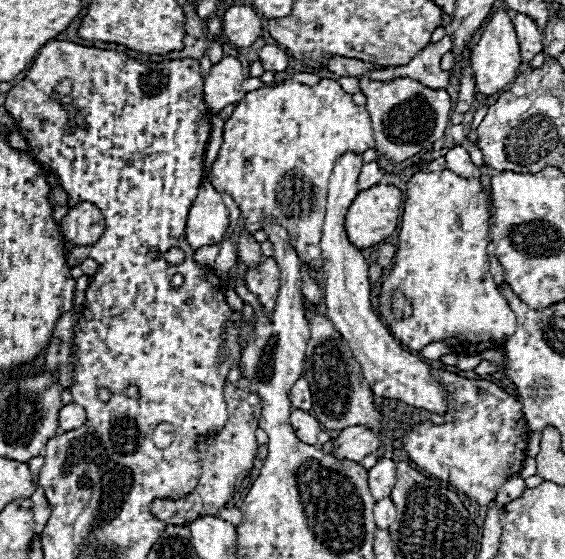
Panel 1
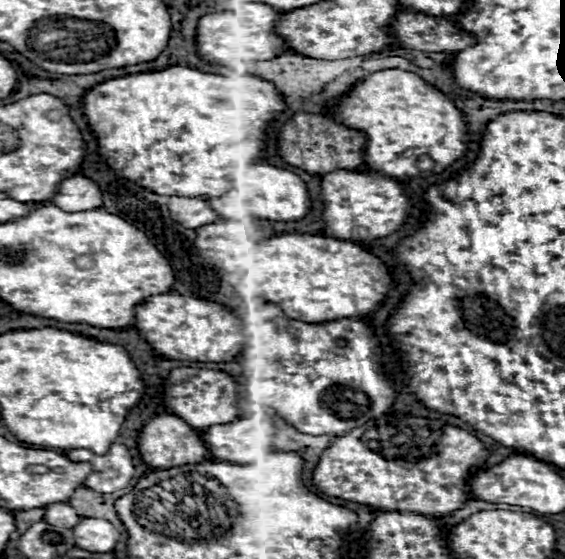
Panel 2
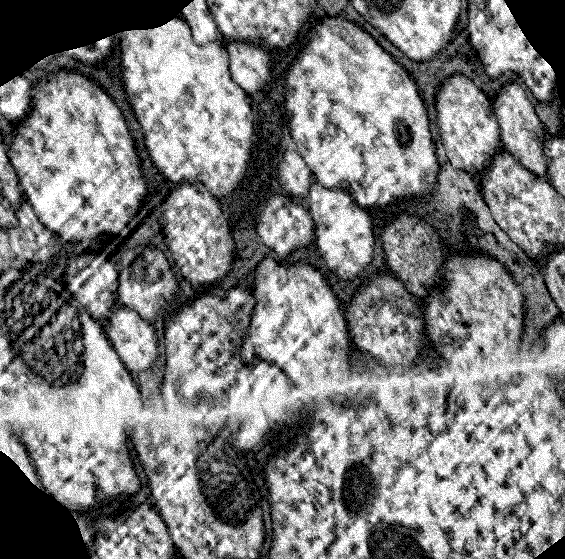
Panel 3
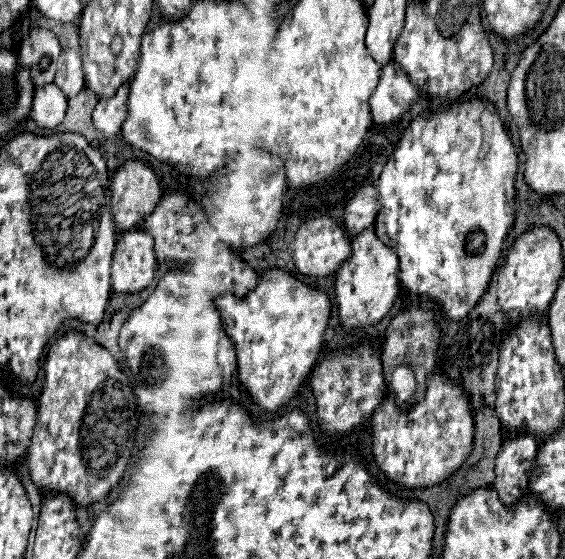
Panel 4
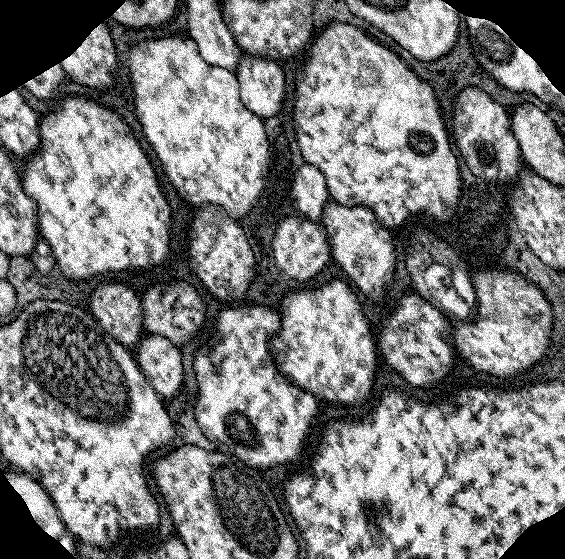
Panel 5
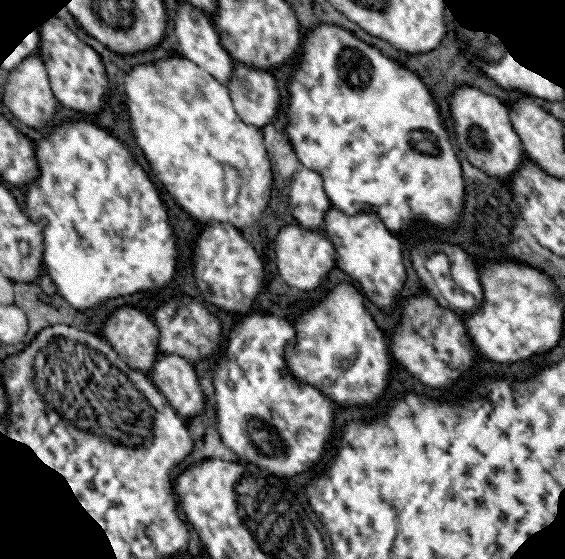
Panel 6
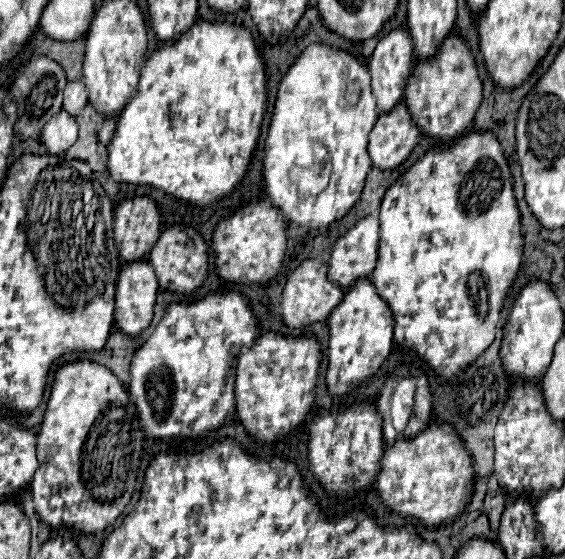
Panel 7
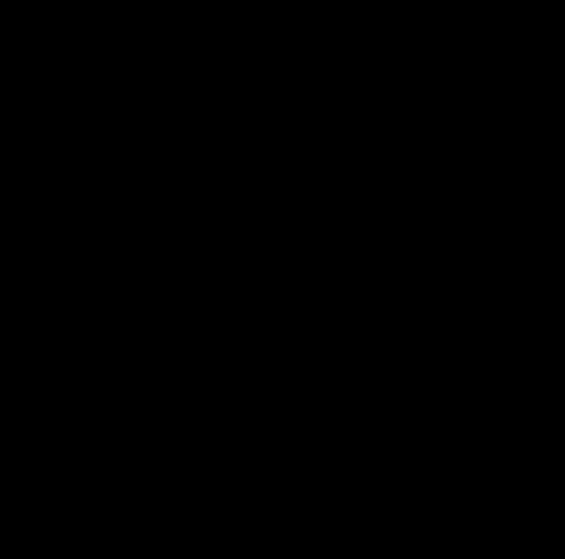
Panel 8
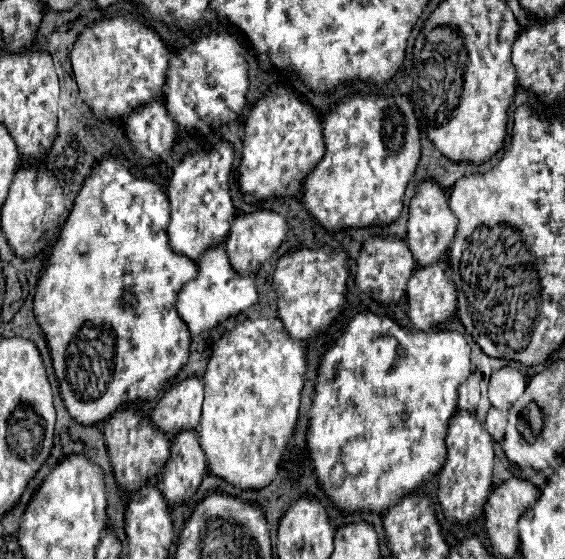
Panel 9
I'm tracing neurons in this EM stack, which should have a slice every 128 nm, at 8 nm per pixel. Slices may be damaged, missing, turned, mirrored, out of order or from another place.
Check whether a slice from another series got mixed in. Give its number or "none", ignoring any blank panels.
1

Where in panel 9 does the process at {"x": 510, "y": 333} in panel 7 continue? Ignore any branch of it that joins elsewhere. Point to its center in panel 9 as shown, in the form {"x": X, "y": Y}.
{"x": 29, "y": 216}

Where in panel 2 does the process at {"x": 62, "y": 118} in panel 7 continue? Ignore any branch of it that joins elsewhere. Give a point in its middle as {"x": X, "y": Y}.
{"x": 96, "y": 535}

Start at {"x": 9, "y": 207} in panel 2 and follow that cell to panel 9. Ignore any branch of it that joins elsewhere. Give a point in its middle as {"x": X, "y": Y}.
{"x": 178, "y": 480}

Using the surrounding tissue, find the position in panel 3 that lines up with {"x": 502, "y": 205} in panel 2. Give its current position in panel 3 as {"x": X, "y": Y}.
{"x": 466, "y": 426}

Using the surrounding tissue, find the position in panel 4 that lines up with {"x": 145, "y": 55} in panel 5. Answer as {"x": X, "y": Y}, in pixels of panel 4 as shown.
{"x": 322, "y": 10}

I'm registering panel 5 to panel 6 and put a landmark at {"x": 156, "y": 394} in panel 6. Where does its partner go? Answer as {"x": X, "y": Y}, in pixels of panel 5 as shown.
{"x": 148, "y": 384}

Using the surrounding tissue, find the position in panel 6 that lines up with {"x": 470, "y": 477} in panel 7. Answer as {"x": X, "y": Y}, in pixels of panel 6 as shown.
{"x": 555, "y": 289}

